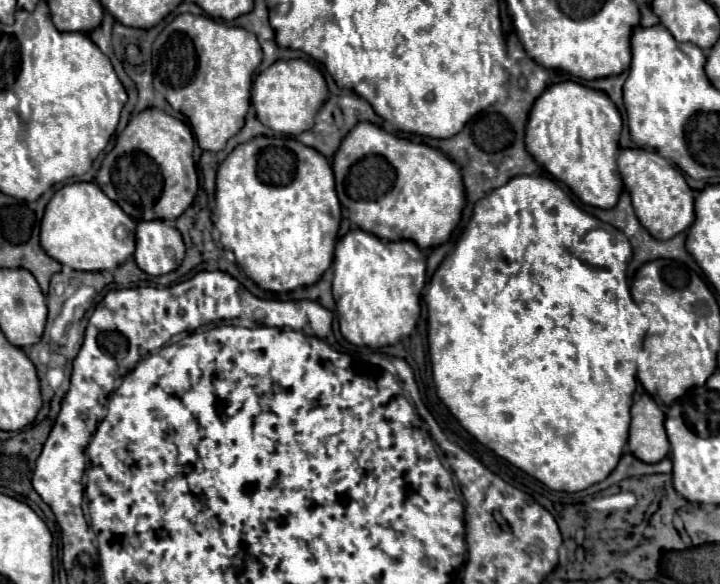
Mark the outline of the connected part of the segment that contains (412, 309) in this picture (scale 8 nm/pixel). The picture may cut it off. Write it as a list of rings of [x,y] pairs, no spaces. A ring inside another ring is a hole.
[[[359,228],[349,230],[335,248],[333,260],[333,298],[337,302],[341,334],[347,342],[355,346],[383,348],[397,344],[401,338],[409,336],[421,314],[421,290],[427,283],[426,254],[411,240],[387,242]]]

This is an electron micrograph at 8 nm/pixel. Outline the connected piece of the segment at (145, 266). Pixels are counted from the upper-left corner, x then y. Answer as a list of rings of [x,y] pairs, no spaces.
[[[161,220],[139,222],[135,238],[137,250],[133,256],[143,272],[161,276],[179,268],[185,256],[185,246],[177,228],[171,228]]]

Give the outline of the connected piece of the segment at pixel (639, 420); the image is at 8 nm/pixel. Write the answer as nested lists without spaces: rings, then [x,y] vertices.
[[[643,394],[631,406],[629,450],[643,462],[655,464],[669,454],[669,440],[665,434],[665,414],[655,400]]]

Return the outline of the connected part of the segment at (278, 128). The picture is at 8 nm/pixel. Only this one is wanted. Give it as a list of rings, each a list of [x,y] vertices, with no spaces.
[[[279,60],[257,74],[251,88],[251,104],[267,128],[281,134],[301,134],[313,126],[313,116],[327,100],[329,90],[321,70],[307,60]]]

